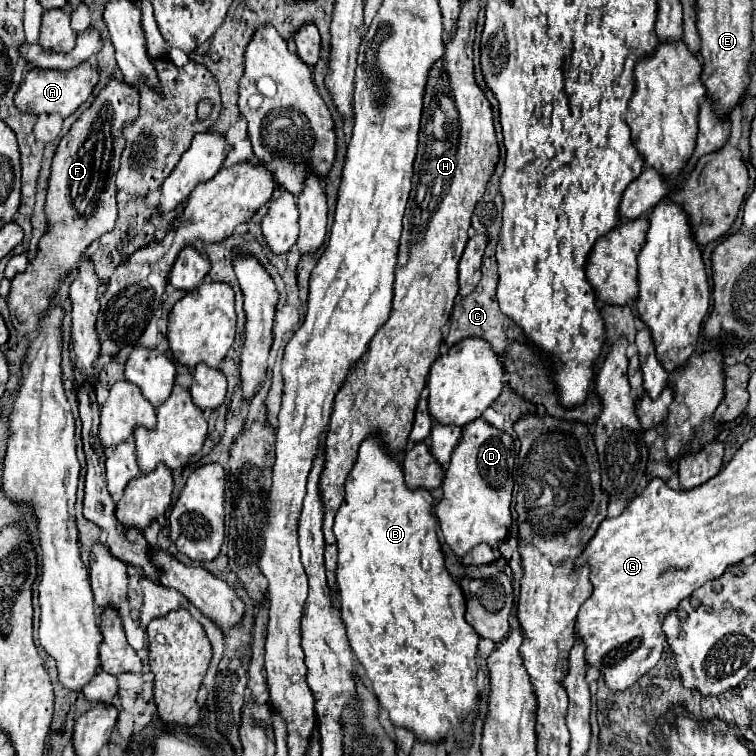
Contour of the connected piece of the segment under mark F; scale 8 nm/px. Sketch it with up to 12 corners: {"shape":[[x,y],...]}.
{"shape":[[112,79],[62,137],[48,233],[12,279],[32,337],[66,273],[114,229],[122,129],[138,89]]}

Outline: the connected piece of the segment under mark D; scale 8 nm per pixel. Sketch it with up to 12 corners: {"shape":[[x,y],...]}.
{"shape":[[462,427],[436,505],[464,563],[488,565],[512,523],[512,437]]}

